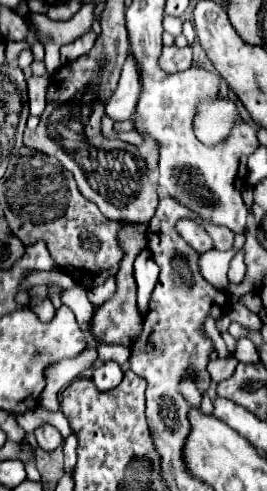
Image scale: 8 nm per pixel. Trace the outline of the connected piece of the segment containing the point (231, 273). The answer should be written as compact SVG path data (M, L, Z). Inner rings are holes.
M238 250L230 262L230 270L228 270L228 280L230 284L240 284L242 278L246 274L246 264L244 264L244 250Z

